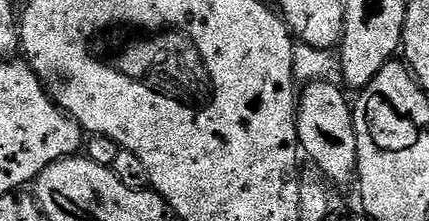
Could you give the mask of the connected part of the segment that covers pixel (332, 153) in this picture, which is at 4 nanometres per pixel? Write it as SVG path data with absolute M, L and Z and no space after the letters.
M332 80L307 83L299 91L298 109L296 111L296 127L298 128L298 140L300 141L301 151L306 155L306 158L309 158L321 170L319 173L333 187L335 187L334 185L344 186L351 178L353 181L357 177L356 161L358 160L358 136L354 132L353 103L350 101L350 98L348 102L347 96L343 94L345 91L339 85L336 87L334 83L335 81Z

